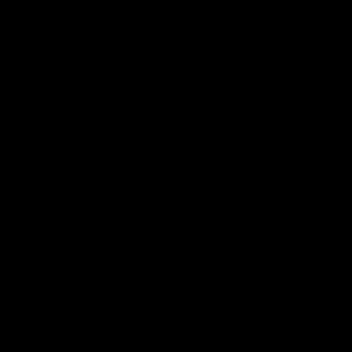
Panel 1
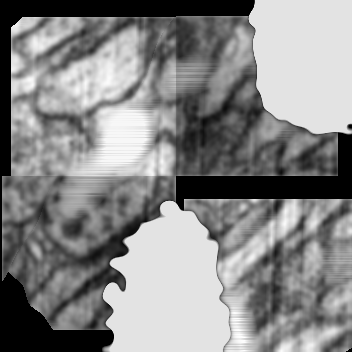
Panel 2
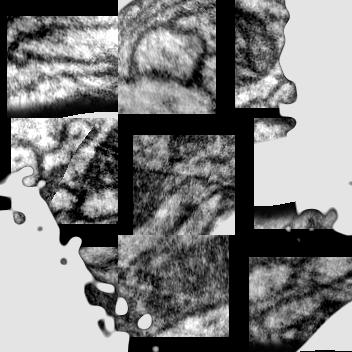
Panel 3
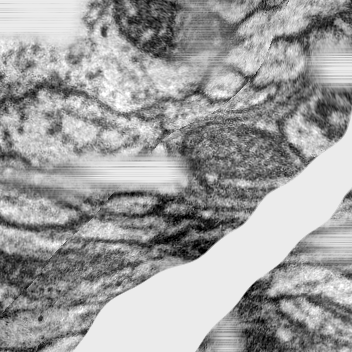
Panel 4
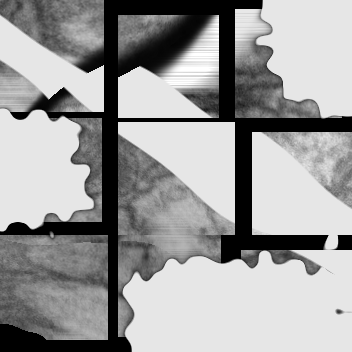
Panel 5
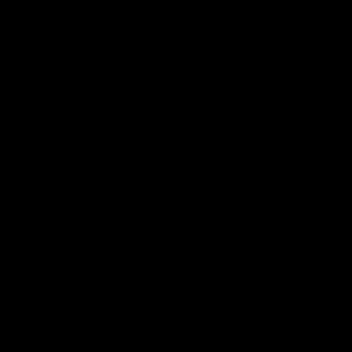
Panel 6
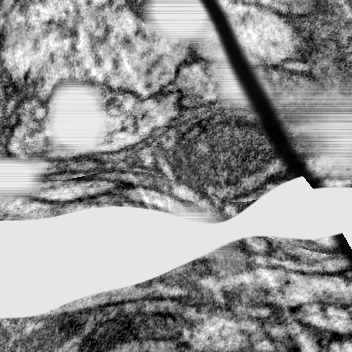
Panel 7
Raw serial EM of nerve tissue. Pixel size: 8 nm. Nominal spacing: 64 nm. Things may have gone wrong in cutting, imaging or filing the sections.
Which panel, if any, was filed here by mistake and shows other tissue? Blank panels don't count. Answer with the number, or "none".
none

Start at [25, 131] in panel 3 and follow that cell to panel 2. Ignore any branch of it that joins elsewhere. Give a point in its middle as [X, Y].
[175, 120]

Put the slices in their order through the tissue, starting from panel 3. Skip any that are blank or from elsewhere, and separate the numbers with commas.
3, 4, 7, 5, 2

